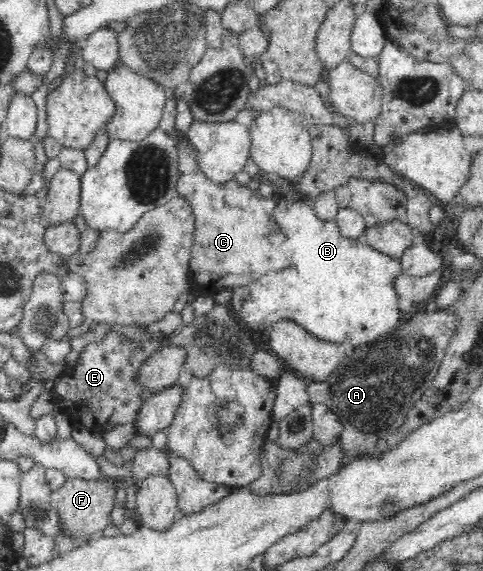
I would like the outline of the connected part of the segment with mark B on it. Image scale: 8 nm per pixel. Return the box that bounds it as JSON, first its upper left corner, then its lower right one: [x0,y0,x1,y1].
[230,199,403,347]

